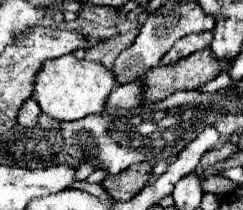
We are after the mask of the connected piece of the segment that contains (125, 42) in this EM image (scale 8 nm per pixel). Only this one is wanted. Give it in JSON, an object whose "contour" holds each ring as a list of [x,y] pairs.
{"contour":[[[131,29],[131,31],[127,31],[127,33],[121,33],[121,35],[111,37],[111,39],[99,41],[97,45],[93,45],[93,47],[87,49],[85,59],[89,59],[89,61],[99,61],[99,63],[103,63],[107,69],[113,69],[117,55],[119,55],[123,49],[127,49],[127,47],[133,45],[137,33],[139,33],[137,29]]]}

